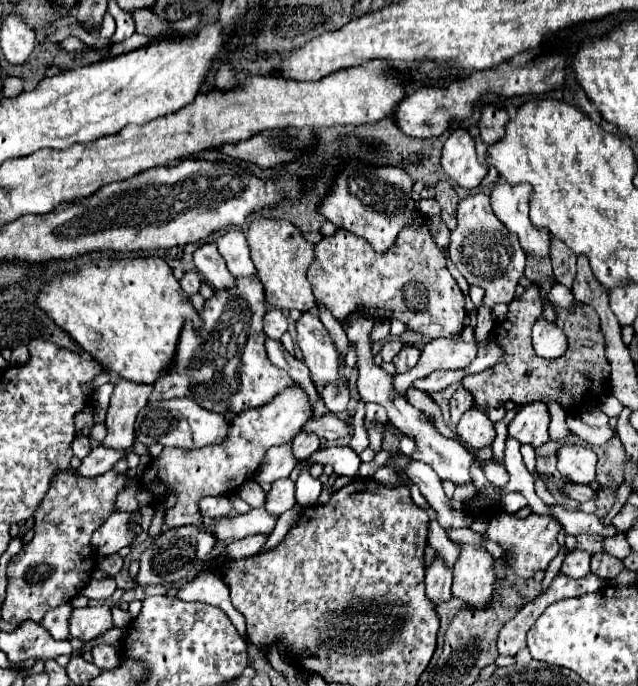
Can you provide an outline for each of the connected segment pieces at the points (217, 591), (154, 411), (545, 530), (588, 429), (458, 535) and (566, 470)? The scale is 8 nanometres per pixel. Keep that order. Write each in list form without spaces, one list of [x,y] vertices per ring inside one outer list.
[[[204,572],[204,574],[196,576],[192,582],[184,584],[176,596],[184,602],[204,602],[204,604],[222,608],[228,614],[228,618],[232,620],[232,624],[238,628],[238,632],[242,636],[246,634],[242,614],[238,614],[238,610],[230,604],[230,590],[228,590],[226,582],[216,572],[214,574]]]
[[[172,398],[172,400],[160,400],[160,402],[148,402],[138,412],[136,422],[136,438],[152,446],[152,442],[160,442],[164,446],[180,446],[180,448],[202,448],[216,442],[222,442],[228,432],[228,420],[230,414],[214,414],[210,410],[204,410],[198,402],[192,398]]]
[[[501,512],[490,519],[490,526],[484,536],[500,542],[504,546],[504,550],[512,554],[512,570],[520,578],[532,578],[536,570],[546,570],[550,560],[558,554],[558,550],[556,550],[558,530],[560,530],[560,524],[552,516],[532,514],[528,518],[516,518],[514,514]]]
[[[568,413],[566,422],[570,431],[588,444],[602,445],[614,436],[616,430],[609,425],[592,427],[583,423],[577,414]]]
[[[466,528],[466,530],[448,530],[448,538],[454,540],[454,542],[458,540],[458,542],[466,542],[466,544],[482,544],[480,534],[472,532],[470,528]]]
[[[562,446],[558,452],[558,472],[574,484],[590,484],[596,478],[596,454],[588,446]]]

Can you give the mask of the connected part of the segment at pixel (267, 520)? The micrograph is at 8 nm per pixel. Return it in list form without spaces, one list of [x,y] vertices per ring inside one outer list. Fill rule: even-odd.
[[[256,508],[240,516],[226,516],[216,522],[204,524],[202,528],[210,530],[218,540],[226,538],[246,538],[252,534],[270,534],[276,526],[276,516],[270,514],[266,508]]]

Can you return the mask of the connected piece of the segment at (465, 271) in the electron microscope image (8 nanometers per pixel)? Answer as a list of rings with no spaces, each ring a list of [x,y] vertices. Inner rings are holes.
[[[486,192],[460,200],[458,226],[450,232],[450,258],[468,284],[478,284],[486,292],[482,306],[478,308],[478,324],[474,330],[476,342],[482,342],[482,338],[490,334],[490,314],[494,304],[510,304],[514,300],[514,290],[518,286],[518,278],[524,274],[526,264],[526,252],[522,250],[518,236],[510,234],[510,230],[506,230],[506,226],[502,226],[502,222],[494,216],[490,208],[490,196]]]

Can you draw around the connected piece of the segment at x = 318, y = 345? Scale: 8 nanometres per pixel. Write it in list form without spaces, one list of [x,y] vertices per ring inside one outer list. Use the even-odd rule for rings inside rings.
[[[304,312],[296,322],[296,344],[302,350],[310,378],[322,386],[338,378],[338,352],[326,334],[318,316],[310,312]]]

